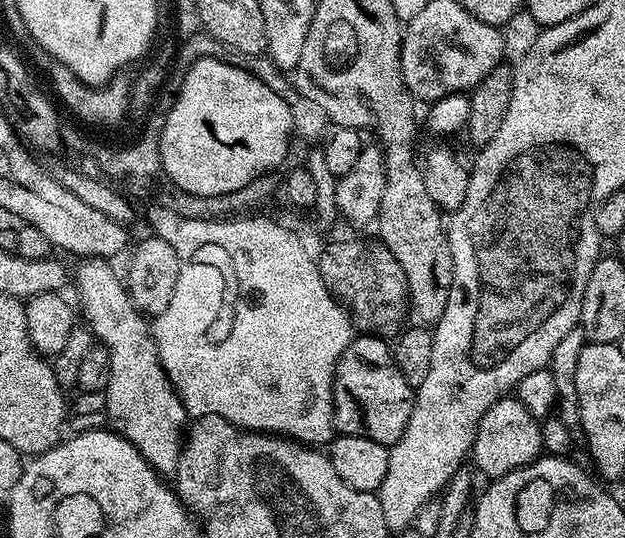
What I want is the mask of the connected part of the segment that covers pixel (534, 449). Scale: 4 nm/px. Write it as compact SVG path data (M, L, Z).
M507 395L501 397L484 415L478 424L474 448L472 450L473 468L486 476L486 479L503 477L525 465L530 465L543 456L542 427L539 418L530 414L520 403L517 396Z

